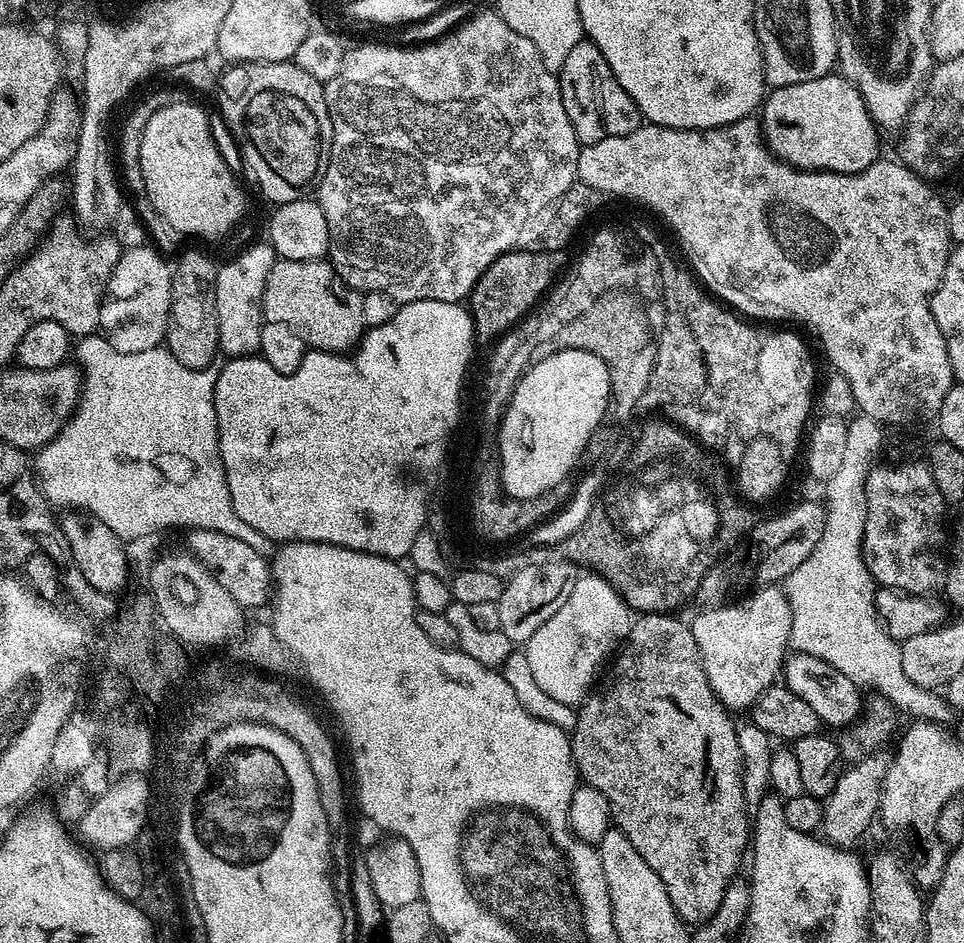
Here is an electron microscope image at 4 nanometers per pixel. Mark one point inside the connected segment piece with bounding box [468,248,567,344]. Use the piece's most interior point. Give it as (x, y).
(513, 284)

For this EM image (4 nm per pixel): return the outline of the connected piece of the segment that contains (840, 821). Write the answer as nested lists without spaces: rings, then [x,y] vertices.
[[[872,753],[854,765],[849,765],[842,773],[835,784],[835,790],[823,801],[823,822],[821,831],[823,837],[835,847],[850,848],[870,826],[872,820],[875,821],[879,813],[881,790],[884,786],[885,775],[888,773],[889,759],[885,753]]]

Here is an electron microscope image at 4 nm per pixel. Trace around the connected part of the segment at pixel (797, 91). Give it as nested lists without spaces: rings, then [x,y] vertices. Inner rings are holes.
[[[829,74],[810,82],[798,82],[794,86],[772,88],[763,101],[758,119],[769,152],[792,168],[854,174],[866,170],[866,166],[870,166],[881,155],[881,133],[868,112],[862,94],[843,74]]]

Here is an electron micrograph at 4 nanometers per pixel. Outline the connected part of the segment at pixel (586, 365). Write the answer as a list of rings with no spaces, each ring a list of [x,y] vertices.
[[[573,348],[549,352],[549,356],[548,353],[541,355],[523,373],[521,384],[513,393],[500,424],[498,456],[502,460],[502,479],[508,484],[503,490],[505,497],[520,499],[521,496],[532,496],[534,490],[558,486],[567,481],[572,467],[581,463],[587,440],[602,424],[604,411],[606,414],[610,408],[611,378],[602,358]]]

